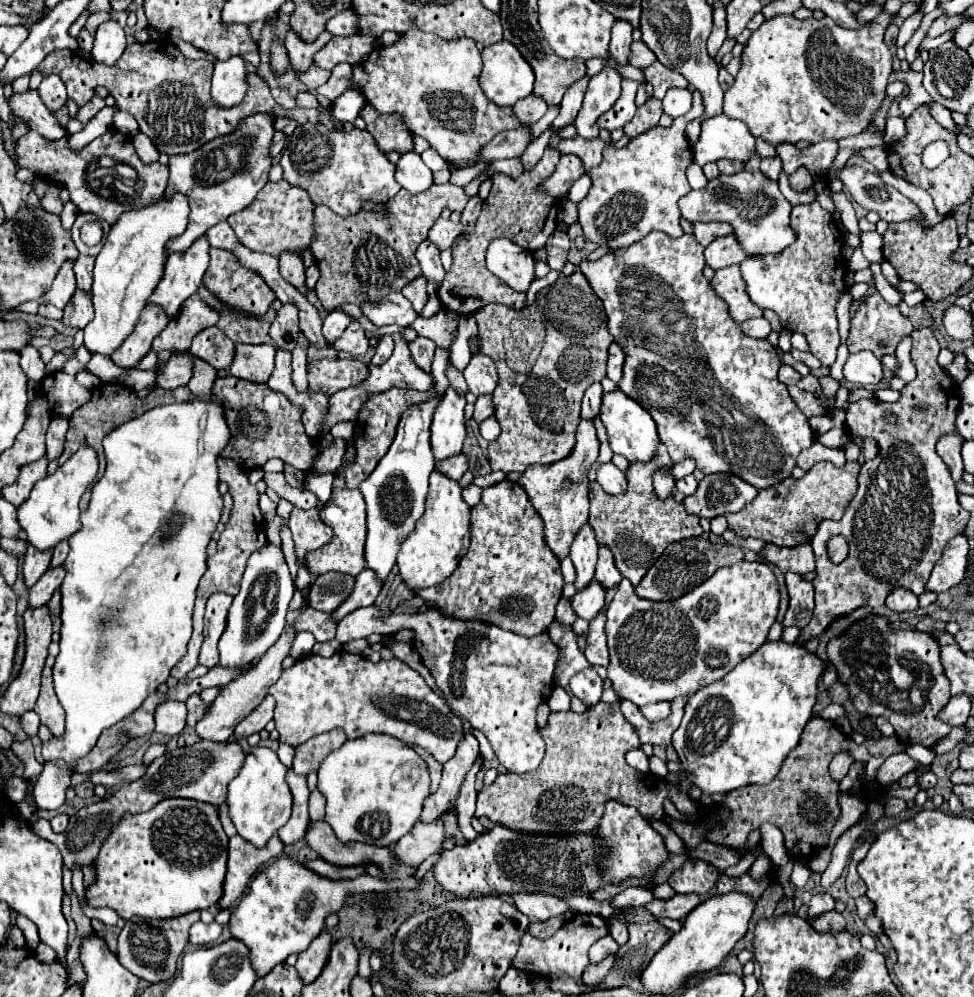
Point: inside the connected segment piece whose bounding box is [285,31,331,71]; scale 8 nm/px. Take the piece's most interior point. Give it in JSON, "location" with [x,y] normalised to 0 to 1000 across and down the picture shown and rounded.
{"location":[309,54]}

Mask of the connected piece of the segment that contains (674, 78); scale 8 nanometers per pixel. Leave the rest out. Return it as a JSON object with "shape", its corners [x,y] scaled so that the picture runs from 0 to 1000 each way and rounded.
{"shape":[[[677,61],[662,67],[660,73],[662,73],[662,81],[668,83],[668,87],[670,87],[670,97],[675,97],[675,99],[681,99],[689,87],[703,89],[707,85],[699,73],[681,67]]]}

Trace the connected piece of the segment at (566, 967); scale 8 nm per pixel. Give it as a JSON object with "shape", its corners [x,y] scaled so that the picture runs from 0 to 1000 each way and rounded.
{"shape":[[[590,918],[586,924],[582,924],[582,926],[580,926],[568,940],[564,940],[562,944],[549,942],[547,938],[539,936],[539,938],[537,938],[537,944],[535,944],[535,952],[531,954],[531,958],[529,958],[529,962],[527,962],[527,970],[529,970],[529,972],[535,972],[535,974],[541,974],[541,976],[557,978],[557,980],[564,980],[564,982],[584,978],[584,980],[588,980],[590,984],[594,984],[599,972],[605,968],[605,962],[603,962],[605,950],[607,950],[613,942],[621,940],[623,936],[625,936],[625,934],[623,934],[623,926],[621,926],[615,918]]]}

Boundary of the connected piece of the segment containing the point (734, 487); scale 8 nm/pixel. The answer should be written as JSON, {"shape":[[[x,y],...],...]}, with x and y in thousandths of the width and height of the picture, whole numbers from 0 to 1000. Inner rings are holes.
{"shape":[[[734,474],[724,476],[724,480],[718,484],[716,492],[707,498],[703,498],[701,507],[707,515],[714,515],[718,519],[732,521],[736,517],[744,517],[748,513],[761,513],[767,505],[771,505],[773,498],[777,498],[777,490],[763,480],[757,480],[753,474]]]}

